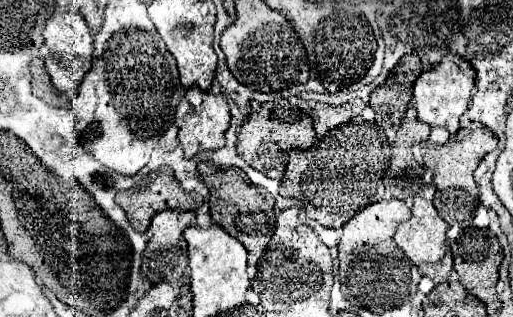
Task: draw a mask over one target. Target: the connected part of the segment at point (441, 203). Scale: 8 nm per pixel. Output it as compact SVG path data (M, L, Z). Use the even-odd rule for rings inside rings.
M471 122L469 126L465 126L465 128L461 128L455 136L451 136L451 140L447 140L445 144L441 144L441 146L423 146L425 150L423 150L423 154L425 156L419 156L421 158L421 162L425 164L425 168L429 168L431 172L433 172L433 184L437 186L437 192L435 192L435 198L433 198L433 202L435 202L435 208L437 208L437 212L443 216L443 220L447 222L447 224L453 224L453 226L449 226L449 230L453 230L455 228L455 202L459 200L461 202L461 206L463 206L463 194L465 194L465 202L467 202L467 196L469 194L473 194L475 192L475 200L477 200L477 208L475 208L475 214L477 216L481 216L481 220L491 220L491 218L487 218L489 214L495 214L491 208L487 208L487 206L483 206L481 202L479 202L479 188L477 188L477 184L475 184L475 178L473 178L473 170L477 168L477 164L481 162L481 158L487 154L487 152L491 152L493 148L497 146L497 136L489 130L489 128L485 128L483 124L479 124L479 122ZM449 198L455 198L455 202L449 202ZM449 212L451 212L451 218L453 218L453 222L449 222Z

